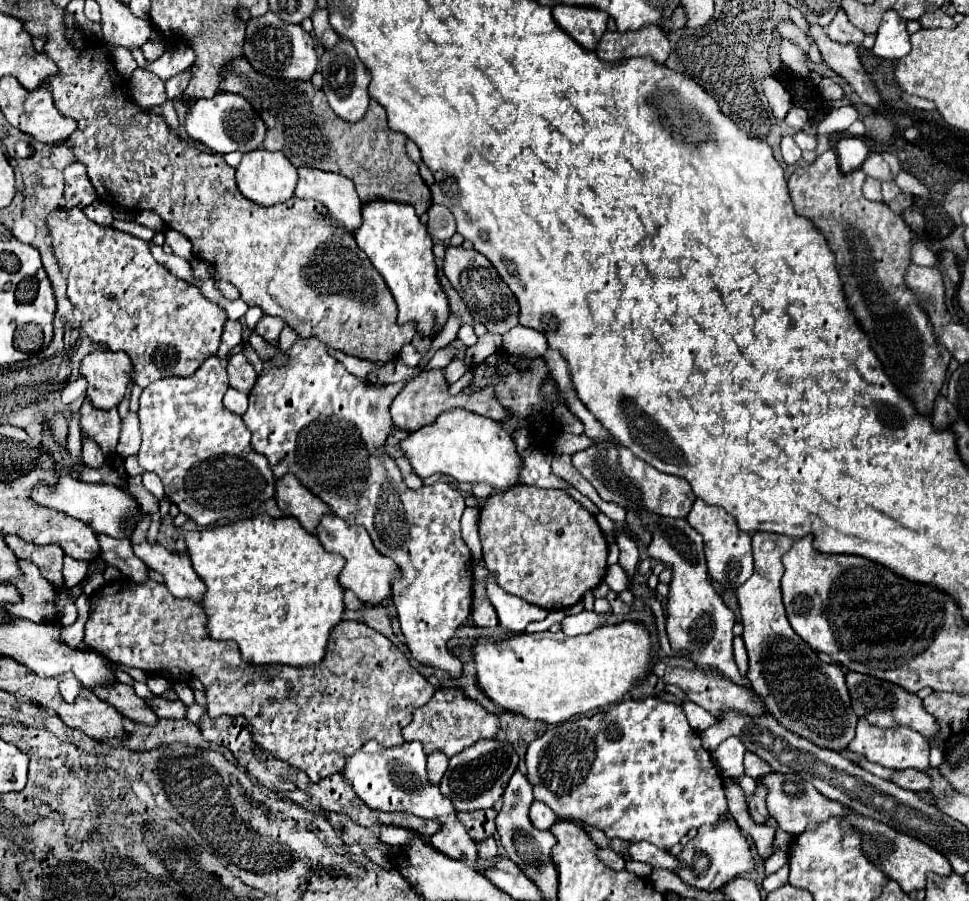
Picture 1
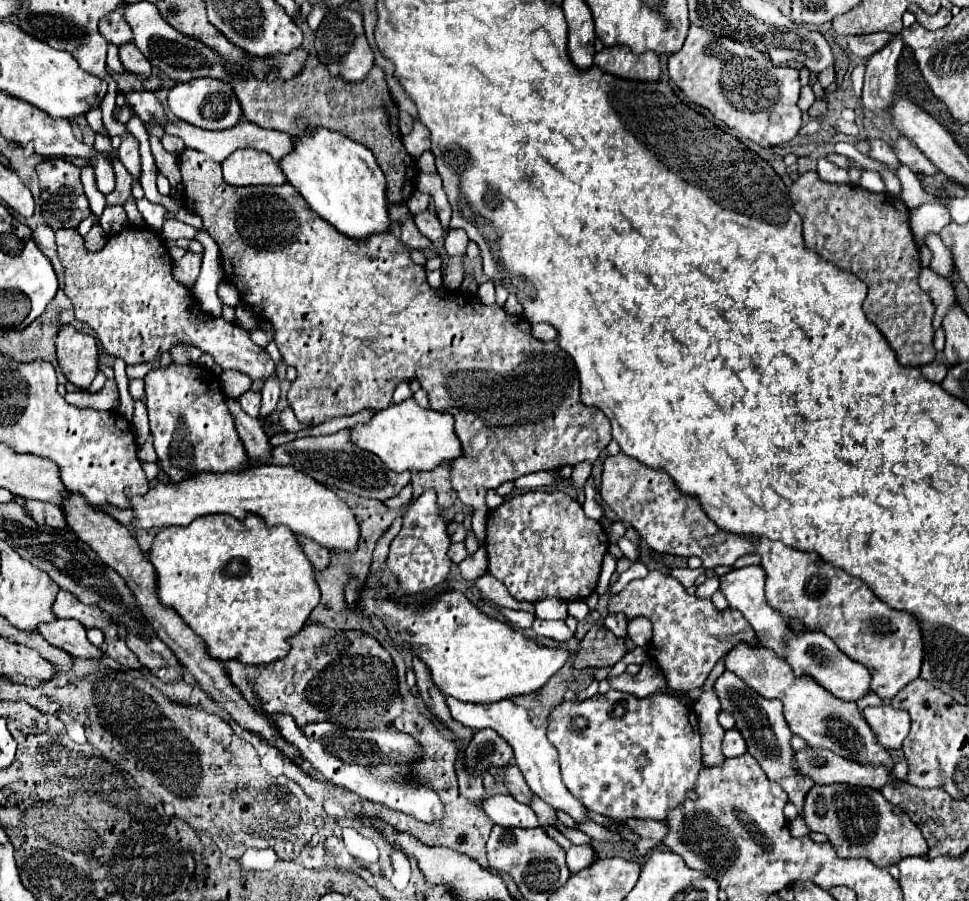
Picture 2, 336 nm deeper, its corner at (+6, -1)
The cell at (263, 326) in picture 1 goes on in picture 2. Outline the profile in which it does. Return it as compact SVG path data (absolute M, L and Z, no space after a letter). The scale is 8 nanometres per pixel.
M275 376L265 380L261 396L263 396L263 404L261 404L261 416L259 418L265 420L265 418L269 418L275 412L277 402L279 402L279 380Z

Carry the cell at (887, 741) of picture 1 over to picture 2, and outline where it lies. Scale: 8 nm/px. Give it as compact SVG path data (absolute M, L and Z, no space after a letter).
M881 704L863 710L863 718L877 732L877 740L887 750L901 748L903 740L909 734L909 714L897 710L891 704Z

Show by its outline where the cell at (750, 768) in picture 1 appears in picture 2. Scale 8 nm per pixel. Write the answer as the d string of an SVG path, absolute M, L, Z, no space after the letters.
M737 728L725 730L723 742L721 742L721 752L725 754L725 758L735 758L735 756L741 756L741 754L747 752L745 740L743 740L743 736Z

